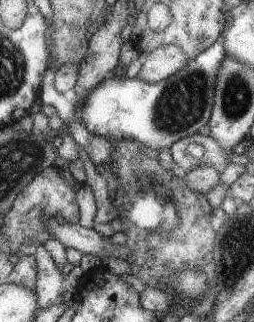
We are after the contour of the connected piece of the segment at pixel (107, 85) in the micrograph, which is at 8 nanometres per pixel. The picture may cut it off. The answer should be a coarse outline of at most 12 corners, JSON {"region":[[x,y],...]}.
{"region":[[221,33],[174,76],[112,74],[76,111],[159,154],[208,124]]}

